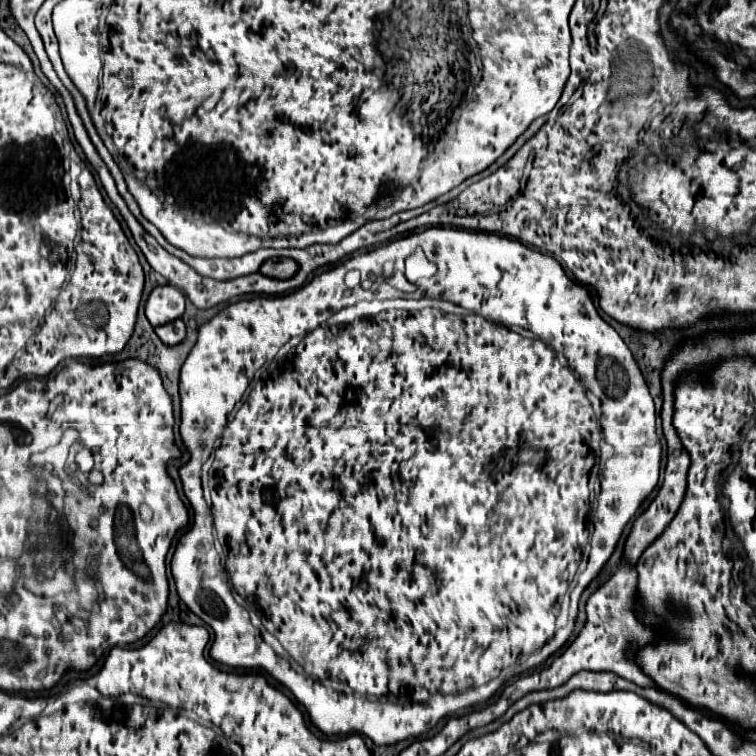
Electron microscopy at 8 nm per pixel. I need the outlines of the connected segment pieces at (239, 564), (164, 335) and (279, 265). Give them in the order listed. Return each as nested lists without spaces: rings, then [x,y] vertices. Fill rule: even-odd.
[[[446,226],[446,227],[439,227],[439,228],[438,228],[438,227],[437,227],[437,228],[436,228],[436,227],[429,227],[429,229],[425,229],[425,230],[422,230],[422,231],[421,231],[421,233],[420,233],[420,232],[414,232],[414,233],[413,233],[413,235],[409,235],[409,236],[406,236],[406,237],[403,237],[403,238],[400,238],[400,239],[398,239],[398,240],[394,240],[394,241],[391,241],[391,242],[389,242],[389,244],[387,244],[387,245],[383,245],[383,247],[377,247],[377,248],[375,248],[375,249],[373,249],[373,251],[369,251],[369,253],[355,253],[355,255],[353,255],[353,257],[349,257],[349,259],[345,259],[345,261],[343,261],[343,263],[339,263],[339,265],[337,265],[337,267],[335,267],[335,269],[329,269],[329,271],[325,271],[325,273],[321,273],[321,275],[317,275],[317,277],[315,277],[315,279],[313,279],[313,281],[311,281],[311,283],[309,283],[309,285],[303,285],[303,287],[301,287],[301,289],[297,289],[297,291],[291,291],[291,293],[285,293],[285,295],[275,295],[275,297],[255,297],[255,299],[245,299],[245,301],[237,301],[237,303],[233,303],[233,305],[227,305],[227,307],[225,307],[225,309],[223,309],[223,311],[219,311],[219,313],[217,313],[217,315],[215,315],[215,317],[213,317],[213,319],[211,319],[211,321],[207,321],[207,323],[205,323],[205,325],[201,325],[201,329],[199,329],[199,339],[197,339],[197,343],[195,343],[195,347],[193,347],[193,349],[191,349],[191,353],[189,353],[189,357],[187,357],[187,359],[185,359],[185,363],[183,363],[183,367],[181,367],[181,379],[179,379],[179,397],[181,397],[181,425],[179,425],[179,433],[181,433],[181,439],[183,439],[183,445],[185,445],[185,449],[187,449],[187,451],[189,451],[189,461],[187,461],[187,463],[185,463],[185,465],[183,465],[183,467],[179,467],[179,477],[181,477],[181,483],[183,483],[183,491],[185,491],[185,497],[187,497],[187,499],[189,499],[189,503],[191,503],[191,507],[193,507],[193,523],[191,523],[191,527],[189,527],[189,529],[187,529],[187,531],[185,531],[185,533],[183,533],[183,535],[181,535],[181,539],[179,539],[179,543],[177,543],[177,549],[175,549],[175,553],[173,553],[173,559],[171,559],[171,573],[173,573],[173,579],[175,579],[175,587],[177,587],[177,595],[179,595],[179,599],[181,599],[181,601],[183,601],[183,603],[185,603],[185,605],[187,605],[187,607],[189,607],[189,609],[191,609],[191,611],[193,611],[193,613],[195,613],[195,615],[197,615],[197,617],[201,617],[201,619],[203,619],[203,621],[205,621],[205,623],[207,623],[207,625],[211,625],[211,629],[213,629],[213,631],[215,631],[215,641],[213,641],[213,645],[211,645],[211,651],[209,651],[209,655],[211,655],[211,657],[213,657],[213,659],[215,659],[215,661],[219,661],[219,663],[223,663],[223,665],[227,665],[227,667],[233,667],[233,669],[263,669],[263,671],[267,671],[267,673],[269,673],[269,675],[273,675],[273,677],[275,677],[275,679],[277,679],[277,681],[279,681],[279,683],[283,683],[283,685],[287,685],[287,687],[289,687],[289,689],[291,689],[291,693],[293,693],[293,695],[295,695],[295,699],[297,699],[297,701],[299,701],[299,703],[303,703],[303,705],[305,705],[305,709],[307,709],[307,713],[309,713],[309,717],[311,717],[311,719],[313,719],[313,723],[315,723],[315,725],[317,725],[317,727],[319,727],[319,729],[321,729],[321,731],[323,731],[323,733],[327,733],[327,735],[339,735],[339,733],[359,733],[359,735],[365,735],[365,737],[369,737],[369,739],[371,739],[371,741],[373,741],[373,743],[377,743],[377,745],[395,745],[395,743],[397,743],[397,741],[403,741],[403,739],[409,739],[409,737],[417,737],[417,735],[421,735],[421,733],[425,733],[425,731],[427,731],[427,729],[429,729],[429,727],[435,727],[435,725],[437,725],[437,723],[439,723],[439,721],[441,721],[441,719],[443,719],[443,717],[447,717],[447,715],[451,715],[451,713],[457,713],[457,711],[461,711],[461,709],[467,709],[467,707],[473,707],[473,705],[477,705],[477,703],[483,703],[483,699],[489,699],[489,697],[491,697],[491,695],[493,695],[493,693],[495,693],[495,691],[497,691],[497,689],[499,689],[499,687],[501,687],[501,685],[487,685],[487,683],[489,683],[489,681],[493,681],[493,679],[497,679],[497,677],[499,677],[499,675],[501,675],[501,673],[503,673],[503,671],[507,671],[507,669],[515,669],[515,673],[523,673],[523,671],[527,671],[527,669],[533,669],[533,667],[537,667],[537,665],[541,665],[541,663],[543,663],[543,661],[545,661],[545,659],[547,659],[547,657],[549,657],[549,655],[551,655],[551,653],[555,653],[555,651],[557,651],[557,649],[561,649],[561,647],[563,647],[563,646],[564,646],[564,645],[565,645],[565,644],[566,644],[566,643],[567,643],[567,641],[568,641],[568,639],[569,639],[569,638],[570,638],[570,636],[571,636],[571,634],[572,634],[572,631],[573,631],[573,628],[574,628],[574,623],[575,623],[575,620],[576,620],[576,618],[577,618],[577,615],[578,615],[578,606],[579,606],[579,600],[580,600],[580,597],[581,597],[581,593],[583,593],[583,591],[584,591],[584,590],[585,590],[585,587],[587,587],[587,585],[589,585],[589,583],[591,583],[591,581],[593,581],[593,579],[595,579],[595,577],[597,577],[597,573],[599,573],[599,571],[601,571],[601,569],[603,569],[603,565],[605,565],[605,563],[607,563],[607,561],[609,561],[609,557],[611,557],[611,555],[613,555],[613,551],[614,551],[614,549],[615,549],[615,545],[617,545],[617,541],[619,541],[619,537],[621,537],[621,531],[623,531],[623,527],[625,527],[625,525],[627,525],[627,521],[629,521],[629,519],[631,519],[631,517],[633,517],[633,515],[635,515],[635,513],[637,513],[637,509],[639,509],[639,507],[641,507],[641,503],[643,503],[643,499],[647,499],[647,497],[648,497],[648,496],[649,496],[649,495],[650,495],[650,493],[651,493],[651,492],[652,492],[652,491],[653,491],[653,490],[654,490],[654,488],[655,488],[655,485],[657,485],[657,479],[659,479],[659,459],[661,459],[661,443],[659,443],[659,439],[657,439],[657,433],[655,433],[655,405],[654,405],[654,402],[653,402],[653,398],[652,398],[652,397],[651,397],[651,395],[650,395],[650,392],[649,392],[649,388],[648,388],[648,385],[647,385],[647,383],[646,383],[646,381],[645,381],[645,378],[644,378],[644,377],[643,377],[643,375],[642,375],[642,373],[641,373],[641,370],[640,370],[640,369],[639,369],[639,367],[637,367],[637,363],[635,363],[635,359],[633,359],[633,355],[631,355],[631,351],[629,351],[629,347],[627,347],[627,345],[625,345],[625,343],[623,343],[623,339],[621,339],[621,337],[619,337],[619,333],[617,333],[617,331],[615,331],[615,329],[613,329],[613,327],[611,327],[611,325],[609,325],[609,323],[607,323],[607,321],[603,321],[603,317],[601,317],[601,315],[599,315],[599,313],[597,313],[597,309],[595,309],[595,305],[593,305],[593,297],[591,297],[591,293],[589,293],[589,289],[587,289],[587,287],[585,287],[585,285],[581,285],[581,283],[575,283],[575,281],[571,281],[571,279],[569,279],[569,277],[567,277],[567,273],[565,273],[565,269],[563,269],[563,267],[561,267],[561,263],[559,263],[559,261],[557,261],[557,259],[553,259],[553,257],[551,257],[551,255],[545,255],[545,253],[539,253],[539,251],[533,251],[533,249],[529,249],[529,247],[525,247],[525,245],[521,245],[521,243],[519,243],[519,241],[515,241],[515,239],[507,239],[507,237],[499,237],[499,235],[493,235],[493,233],[469,233],[469,231],[465,231],[465,229],[459,229],[459,228],[452,228],[452,227],[451,227],[451,229],[449,229],[449,226]],[[418,246],[421,246],[421,248],[423,248],[423,250],[424,250],[424,251],[425,251],[425,254],[426,254],[426,255],[427,255],[427,257],[428,257],[428,258],[429,258],[429,260],[430,260],[430,261],[433,261],[433,263],[437,263],[437,265],[439,265],[439,273],[436,273],[436,274],[435,274],[435,275],[434,275],[434,276],[433,276],[433,277],[431,277],[431,278],[429,278],[429,279],[423,279],[423,280],[422,280],[422,281],[426,281],[426,283],[424,283],[424,290],[425,290],[425,291],[424,291],[424,296],[427,296],[427,295],[432,295],[432,296],[433,296],[433,299],[438,299],[438,302],[440,302],[440,303],[430,303],[430,302],[424,302],[424,308],[427,308],[427,307],[429,307],[429,308],[437,308],[437,309],[421,309],[421,307],[418,307],[418,306],[420,306],[420,305],[417,305],[417,304],[416,304],[416,303],[418,303],[418,302],[417,302],[417,301],[416,301],[416,300],[412,300],[412,299],[404,299],[404,298],[403,298],[403,299],[394,299],[394,300],[384,300],[384,301],[380,301],[380,300],[375,300],[375,299],[374,299],[374,300],[372,300],[372,301],[361,301],[361,302],[358,302],[358,303],[357,303],[357,304],[355,304],[355,305],[353,305],[353,306],[348,306],[348,307],[345,307],[345,305],[349,305],[349,303],[351,303],[351,297],[349,297],[349,295],[347,295],[347,293],[345,293],[345,291],[347,291],[347,285],[345,285],[345,281],[343,281],[343,279],[345,279],[345,273],[347,273],[347,271],[351,271],[351,269],[359,269],[359,271],[361,271],[361,279],[367,279],[367,281],[375,281],[375,279],[377,279],[377,277],[379,277],[379,275],[381,275],[381,274],[382,274],[382,273],[383,273],[383,265],[384,265],[384,263],[385,263],[385,262],[386,262],[386,261],[388,261],[388,260],[394,260],[394,261],[395,261],[395,271],[396,271],[396,270],[398,270],[398,269],[405,269],[405,259],[406,259],[406,258],[407,258],[407,257],[408,257],[408,256],[410,256],[410,255],[411,255],[411,254],[412,254],[412,253],[413,253],[413,251],[414,251],[414,250],[415,250],[415,249],[416,249],[416,248],[417,248],[417,247],[418,247]],[[451,301],[453,301],[453,303],[455,303],[455,305],[459,305],[459,307],[463,307],[463,309],[467,309],[467,311],[473,311],[473,313],[461,313],[461,315],[455,315],[455,313],[445,313],[445,310],[444,310],[444,309],[442,309],[442,308],[443,308],[443,307],[444,307],[444,306],[443,306],[443,305],[444,305],[444,303],[445,303],[445,302],[450,302],[450,303],[451,303]],[[545,341],[547,341],[547,343],[561,343],[561,351],[563,351],[563,355],[565,355],[565,359],[567,359],[567,363],[569,363],[569,367],[573,367],[573,371],[575,371],[575,373],[579,373],[579,379],[581,379],[581,381],[583,381],[583,383],[581,383],[581,381],[577,381],[577,379],[571,379],[571,375],[569,375],[569,367],[567,367],[567,365],[561,365],[561,363],[559,363],[559,359],[557,359],[557,357],[555,357],[555,351],[553,351],[553,349],[549,349],[549,345],[547,345],[547,343],[545,343]],[[251,381],[253,381],[253,387],[251,387],[251,391],[249,391],[249,395],[247,395],[247,397],[245,397],[245,401],[243,401],[243,405],[241,405],[241,407],[239,407],[239,411],[237,411],[237,415],[235,415],[235,417],[233,417],[233,421],[231,421],[231,423],[227,423],[227,415],[229,415],[229,413],[231,413],[231,411],[233,411],[233,407],[235,407],[235,405],[237,405],[237,401],[239,401],[239,399],[241,399],[241,397],[243,397],[243,393],[245,393],[245,391],[247,391],[247,385],[249,385],[249,383],[251,383]],[[583,385],[587,385],[587,389],[589,389],[589,391],[591,391],[591,393],[593,393],[593,395],[597,395],[597,397],[599,397],[599,401],[601,401],[601,417],[603,417],[603,439],[605,439],[605,441],[607,441],[607,443],[609,443],[609,445],[611,445],[611,447],[613,447],[613,455],[611,455],[611,457],[609,457],[609,459],[607,459],[607,463],[605,463],[605,467],[603,467],[603,471],[601,471],[601,493],[599,493],[599,495],[598,495],[598,499],[597,499],[597,500],[598,500],[598,503],[597,503],[597,504],[598,504],[598,505],[597,505],[597,509],[596,509],[596,511],[595,511],[595,513],[594,513],[594,517],[593,517],[593,532],[592,532],[592,535],[591,535],[591,545],[592,545],[592,549],[591,549],[591,553],[590,553],[590,556],[589,556],[589,559],[588,559],[588,563],[587,563],[587,571],[583,571],[583,573],[581,573],[581,575],[579,575],[579,579],[577,579],[577,585],[575,585],[575,589],[573,589],[573,591],[571,591],[571,603],[569,603],[569,624],[570,624],[570,625],[569,625],[569,624],[568,624],[568,626],[565,626],[565,627],[564,627],[564,628],[563,628],[563,629],[561,629],[561,631],[562,631],[562,634],[560,634],[560,633],[558,633],[558,632],[557,632],[557,627],[555,627],[555,617],[557,617],[557,613],[559,613],[559,597],[561,597],[561,595],[565,595],[565,593],[567,593],[567,589],[569,589],[569,583],[571,583],[571,581],[573,581],[573,577],[575,577],[575,573],[577,573],[577,569],[579,569],[579,563],[581,563],[581,557],[583,557],[583,549],[585,549],[585,545],[587,545],[587,541],[589,541],[589,533],[591,533],[591,503],[593,503],[593,499],[595,499],[595,489],[597,489],[597,485],[599,485],[599,481],[597,481],[597,455],[599,455],[599,421],[597,421],[597,419],[595,419],[595,413],[593,413],[593,407],[591,407],[591,405],[589,405],[589,399],[587,399],[587,397],[585,397],[585,387],[583,387]],[[221,433],[223,433],[223,437],[221,437],[221,445],[219,445],[219,447],[217,447],[217,451],[215,451],[215,461],[213,461],[213,465],[211,465],[211,469],[209,469],[209,489],[211,489],[211,511],[213,511],[213,519],[215,519],[215,529],[217,529],[217,539],[219,539],[219,543],[221,543],[221,545],[223,545],[223,553],[225,553],[225,571],[227,571],[227,577],[229,577],[229,581],[231,581],[231,583],[233,583],[233,589],[235,589],[235,591],[237,591],[237,593],[239,593],[239,595],[241,595],[241,597],[245,597],[245,599],[247,599],[247,601],[249,601],[249,605],[251,605],[251,607],[253,607],[253,609],[255,609],[255,613],[257,613],[257,615],[259,615],[259,619],[261,619],[261,623],[263,623],[263,625],[265,625],[265,629],[267,629],[267,631],[269,631],[269,633],[273,633],[273,635],[275,635],[275,637],[277,637],[277,639],[279,639],[279,643],[281,643],[281,645],[283,645],[283,649],[285,649],[285,651],[287,651],[287,653],[289,653],[289,657],[291,657],[291,659],[293,659],[293,661],[295,661],[295,663],[297,663],[297,665],[299,665],[299,667],[301,667],[301,669],[303,669],[303,673],[297,673],[297,671],[295,671],[295,669],[291,669],[291,665],[289,665],[289,661],[287,661],[287,659],[283,659],[283,657],[277,657],[277,653],[275,653],[275,651],[273,651],[273,647],[271,647],[271,645],[269,645],[269,643],[265,643],[265,639],[263,639],[263,635],[261,635],[261,631],[259,631],[259,629],[253,629],[253,625],[251,625],[251,619],[249,619],[249,613],[247,613],[247,609],[245,609],[245,607],[239,607],[239,603],[235,603],[235,599],[233,599],[233,595],[231,595],[231,591],[229,591],[229,587],[227,587],[227,579],[225,579],[225,573],[223,573],[223,567],[221,567],[221,563],[219,563],[219,561],[217,561],[217,551],[215,551],[215,547],[214,547],[214,537],[213,537],[213,521],[211,521],[211,511],[209,511],[209,507],[207,507],[207,503],[205,503],[205,497],[203,497],[203,489],[202,489],[202,484],[201,484],[201,467],[202,467],[202,465],[203,465],[203,463],[205,463],[205,461],[207,461],[207,459],[209,459],[209,455],[211,455],[211,451],[213,451],[213,443],[215,443],[215,439],[217,439],[217,437],[219,437],[219,435],[221,435]]]
[[[179,319],[179,321],[173,321],[173,323],[167,323],[167,325],[157,327],[155,333],[159,335],[159,339],[165,345],[173,347],[173,345],[179,345],[185,339],[185,323]]]
[[[267,259],[261,267],[261,273],[267,277],[277,277],[277,279],[287,279],[297,273],[299,265],[291,259]]]

